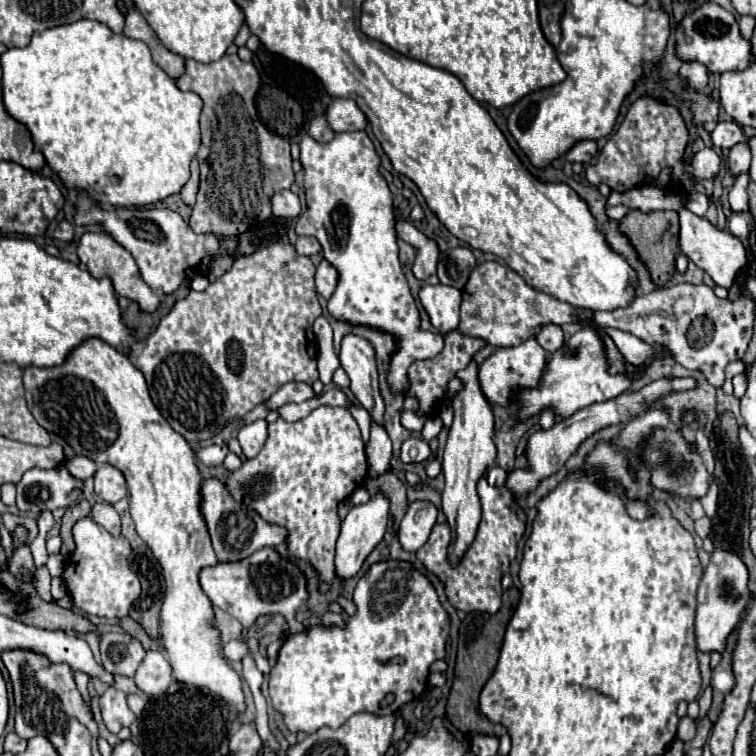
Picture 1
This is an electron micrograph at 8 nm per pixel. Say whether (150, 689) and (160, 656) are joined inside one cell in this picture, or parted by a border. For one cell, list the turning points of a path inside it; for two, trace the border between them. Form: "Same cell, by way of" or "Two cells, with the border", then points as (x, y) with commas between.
Same cell, by way of (165, 675)

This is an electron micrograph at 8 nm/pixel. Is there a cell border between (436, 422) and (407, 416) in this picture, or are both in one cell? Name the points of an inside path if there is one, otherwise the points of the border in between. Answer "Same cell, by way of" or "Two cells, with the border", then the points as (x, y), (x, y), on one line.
Two cells, with the border (421, 431), (424, 428), (424, 425), (426, 424), (429, 415)

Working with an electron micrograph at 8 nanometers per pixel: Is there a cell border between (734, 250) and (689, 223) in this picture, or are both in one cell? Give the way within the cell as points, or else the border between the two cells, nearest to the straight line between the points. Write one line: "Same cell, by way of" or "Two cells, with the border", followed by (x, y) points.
Same cell, by way of (720, 252), (692, 238)

